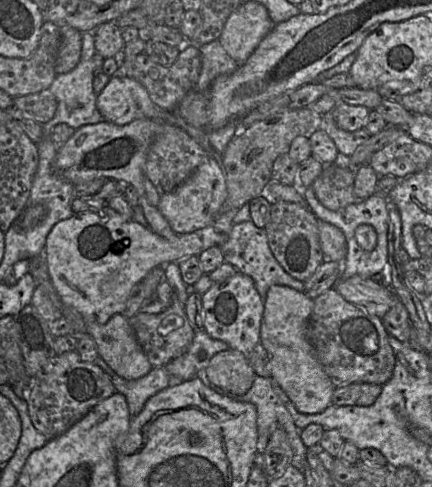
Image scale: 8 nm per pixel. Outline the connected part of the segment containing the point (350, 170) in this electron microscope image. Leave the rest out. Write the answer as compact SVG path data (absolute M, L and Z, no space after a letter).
M335 162L325 164L312 187L318 200L329 210L338 211L362 202L354 194L355 166L341 167Z

